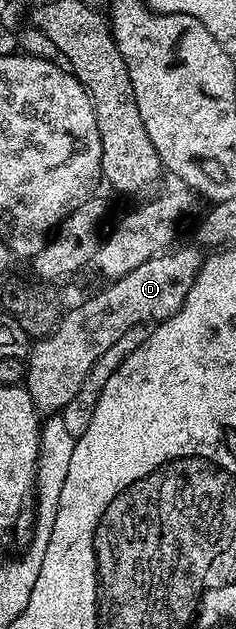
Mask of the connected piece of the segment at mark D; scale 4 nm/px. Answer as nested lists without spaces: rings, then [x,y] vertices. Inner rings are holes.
[[[195,245],[181,250],[169,249],[163,254],[138,264],[134,272],[107,283],[105,290],[85,300],[81,306],[63,315],[49,334],[29,349],[26,359],[26,388],[36,409],[52,416],[62,412],[82,388],[90,368],[130,328],[165,322],[186,300],[190,288],[200,271],[202,254]]]

